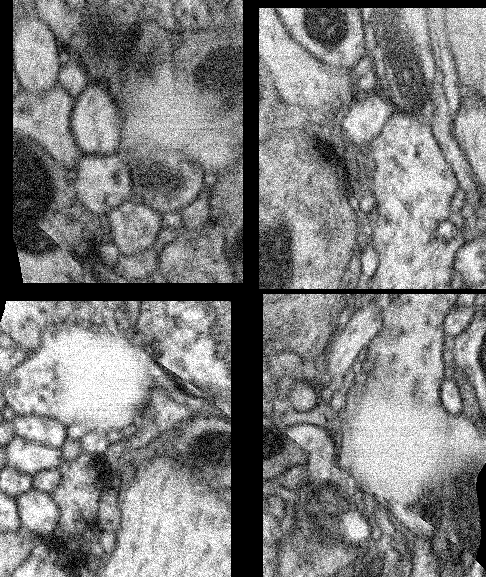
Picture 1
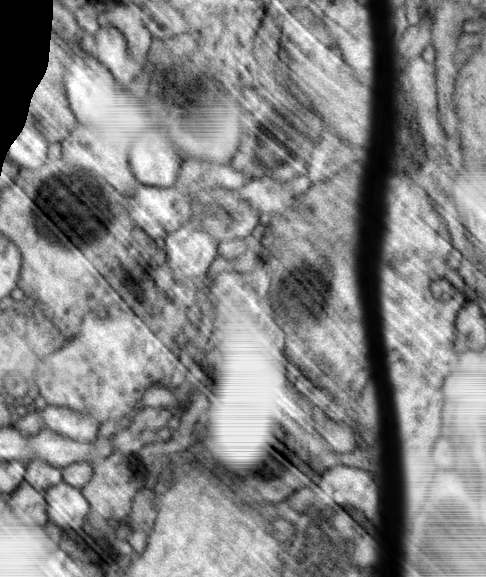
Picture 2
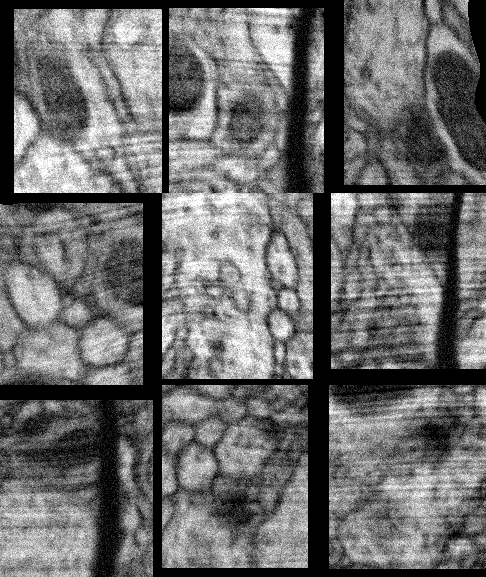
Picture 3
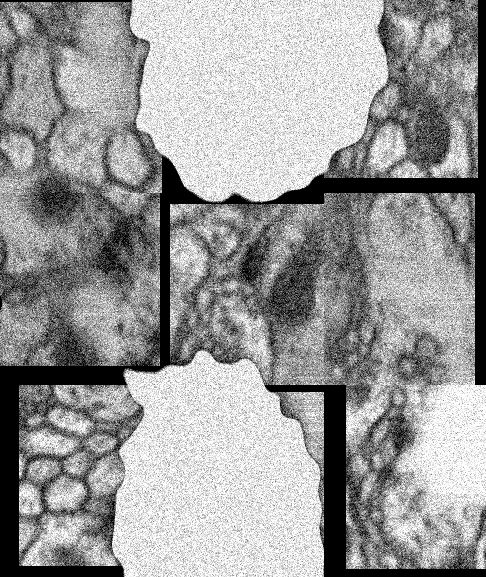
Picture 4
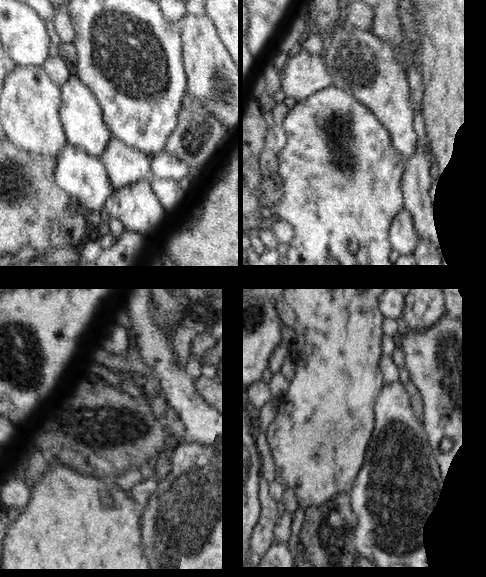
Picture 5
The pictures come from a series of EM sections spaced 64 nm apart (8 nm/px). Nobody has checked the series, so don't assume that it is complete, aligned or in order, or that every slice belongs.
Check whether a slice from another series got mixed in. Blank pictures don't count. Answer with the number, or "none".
none

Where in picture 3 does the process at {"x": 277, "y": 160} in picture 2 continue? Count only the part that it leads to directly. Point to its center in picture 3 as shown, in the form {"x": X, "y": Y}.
{"x": 249, "y": 112}

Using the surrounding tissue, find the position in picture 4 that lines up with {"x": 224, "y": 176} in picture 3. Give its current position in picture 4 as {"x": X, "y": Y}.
{"x": 229, "y": 223}

